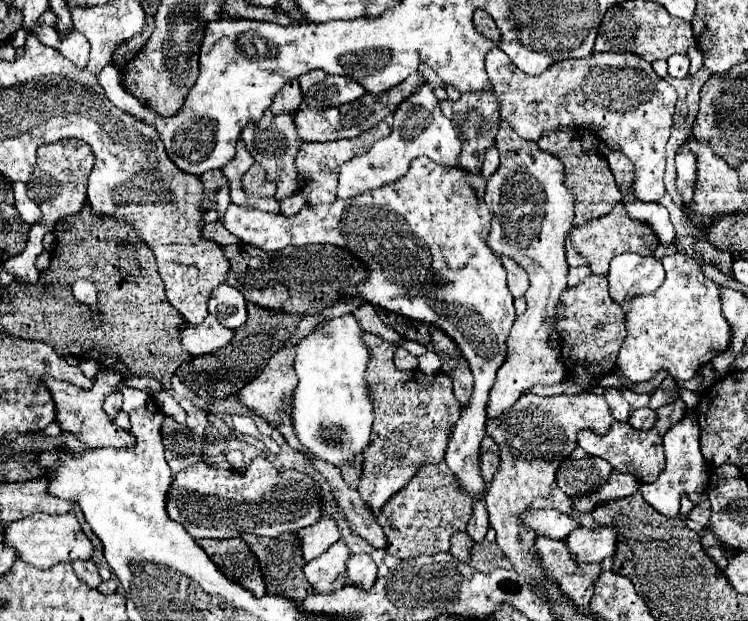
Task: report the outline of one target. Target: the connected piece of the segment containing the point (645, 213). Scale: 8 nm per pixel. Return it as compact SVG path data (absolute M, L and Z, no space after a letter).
M634 195L624 197L624 201L626 201L628 215L632 219L648 223L654 229L654 233L658 235L660 243L674 243L676 233L672 223L670 223L670 219L668 219L668 211L662 205L658 205L658 203L644 203L644 201L640 201Z

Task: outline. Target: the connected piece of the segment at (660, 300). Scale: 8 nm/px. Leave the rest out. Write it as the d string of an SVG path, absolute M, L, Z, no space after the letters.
M680 253L664 257L664 269L666 279L664 283L648 295L636 295L632 305L628 305L628 311L624 315L626 319L626 339L618 353L618 367L622 369L624 377L630 381L648 381L652 379L660 369L668 371L676 381L688 381L692 379L700 367L710 363L716 355L726 351L730 343L730 327L720 311L720 297L718 297L718 283L704 277L698 269L698 261L692 257L684 257Z

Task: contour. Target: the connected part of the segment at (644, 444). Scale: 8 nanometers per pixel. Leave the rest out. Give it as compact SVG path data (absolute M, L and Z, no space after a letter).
M678 399L678 401L658 409L658 421L654 423L652 429L632 429L630 425L622 425L622 423L612 423L612 429L608 429L606 435L598 435L598 433L584 429L578 433L578 445L582 449L586 449L586 453L590 453L590 455L606 459L614 469L630 471L638 481L652 483L664 469L662 437L672 425L676 425L684 417L684 411L686 411L686 405L682 399Z

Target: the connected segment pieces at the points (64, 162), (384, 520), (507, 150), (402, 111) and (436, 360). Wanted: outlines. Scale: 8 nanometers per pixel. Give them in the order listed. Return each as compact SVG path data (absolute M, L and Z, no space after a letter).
M60 139L56 143L44 143L38 147L38 161L36 161L34 173L28 181L28 197L34 203L38 203L38 207L42 211L42 221L36 223L34 227L30 227L28 247L24 249L24 253L10 257L8 261L2 263L10 271L10 275L20 277L22 281L28 281L28 283L36 283L38 271L34 267L34 261L36 261L38 253L42 251L42 237L54 227L54 223L58 219L62 219L64 215L74 215L84 207L86 185L88 185L88 175L90 175L92 167L94 167L94 153L86 141Z
M446 463L424 465L412 481L396 493L380 511L378 523L386 533L388 555L396 559L414 559L420 555L436 555L450 549L450 535L454 531L466 531L466 523L472 515L472 497L460 489L454 473Z
M500 121L496 147L500 151L500 167L488 179L486 187L486 205L492 215L488 247L522 265L528 273L530 287L526 291L528 309L524 315L516 317L510 329L508 357L490 391L488 419L510 409L524 389L532 385L554 385L566 375L560 355L548 345L548 333L552 329L552 317L560 293L566 289L568 263L564 241L574 225L574 197L564 185L566 171L560 159L552 157L552 153L544 153L536 141L524 141L518 137L506 121Z
M426 81L414 95L410 95L406 101L402 101L400 107L396 109L392 133L388 137L376 141L368 153L356 155L342 165L338 199L350 199L350 197L368 193L372 189L378 189L386 183L398 181L400 177L406 175L408 165L414 157L426 155L440 165L458 165L458 153L460 153L458 131L442 115L438 99Z
M434 351L424 353L422 357L418 357L418 361L420 361L418 369L422 373L426 373L426 375L436 375L440 371L440 367L442 367L442 361L440 361L440 357Z

